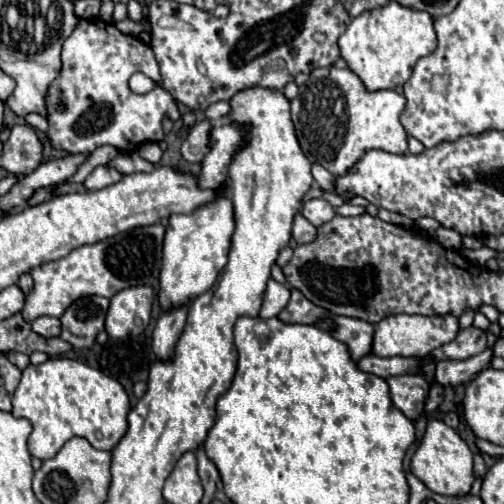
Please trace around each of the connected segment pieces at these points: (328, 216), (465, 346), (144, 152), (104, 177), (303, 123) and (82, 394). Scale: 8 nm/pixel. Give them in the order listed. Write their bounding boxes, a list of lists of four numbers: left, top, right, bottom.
[[302,198,334,228],[432,326,486,360],[138,142,162,164],[84,166,122,190],[292,66,408,176],[12,358,130,460]]

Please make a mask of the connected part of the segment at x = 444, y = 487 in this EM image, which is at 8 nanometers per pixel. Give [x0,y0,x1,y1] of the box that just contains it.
[410,420,474,496]

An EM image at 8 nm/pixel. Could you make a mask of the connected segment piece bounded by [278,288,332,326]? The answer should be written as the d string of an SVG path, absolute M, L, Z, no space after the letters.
M292 288L292 298L288 306L278 314L278 318L284 324L314 324L314 326L316 320L320 320L320 316L332 316L332 312L316 308L316 304L312 304L302 292L296 292L296 288Z

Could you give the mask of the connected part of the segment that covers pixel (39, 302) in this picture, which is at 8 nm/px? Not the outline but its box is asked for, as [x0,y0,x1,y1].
[20,224,164,322]

